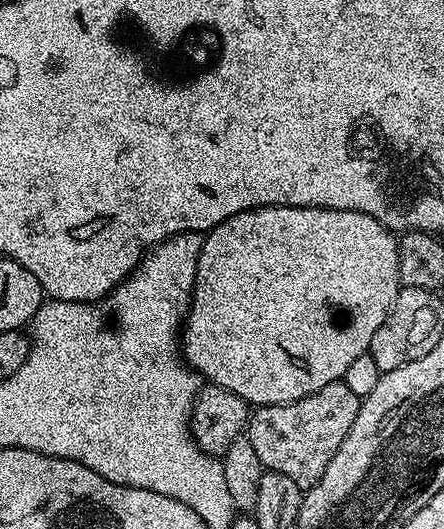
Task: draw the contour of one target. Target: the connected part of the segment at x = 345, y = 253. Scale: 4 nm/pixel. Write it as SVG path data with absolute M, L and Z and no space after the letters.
M253 207L250 211L237 213L203 235L191 307L181 328L182 358L208 384L229 389L229 393L237 393L237 397L241 397L252 408L301 401L301 397L309 397L309 393L317 393L317 389L325 389L325 385L340 382L350 363L370 352L373 333L381 329L381 321L385 321L397 297L401 286L397 269L398 252L396 236L376 219L360 211L324 207Z

